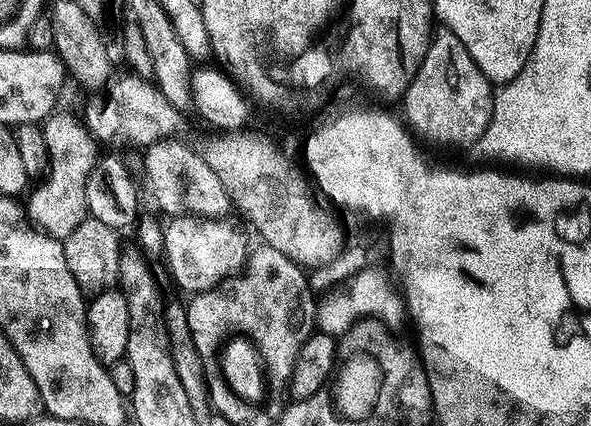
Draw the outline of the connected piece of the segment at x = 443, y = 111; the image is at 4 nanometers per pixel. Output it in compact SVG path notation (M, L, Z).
M439 27L432 32L425 59L421 59L419 70L403 92L402 116L417 133L432 133L437 140L453 145L474 146L491 122L492 100L492 82L473 63L473 55L465 51L465 43L453 31Z

